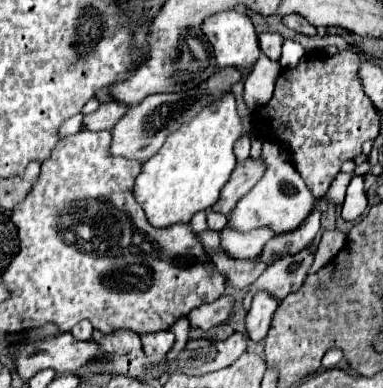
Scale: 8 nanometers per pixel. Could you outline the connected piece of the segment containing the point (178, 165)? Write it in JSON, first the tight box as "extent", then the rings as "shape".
{"extent":[133,93,245,227],"shape":[[[233,93],[207,105],[195,119],[167,135],[163,147],[145,163],[133,183],[133,195],[145,209],[153,227],[167,227],[173,223],[189,223],[199,211],[215,205],[223,185],[229,181],[237,159],[233,145],[245,127],[245,119],[237,115]]]}

